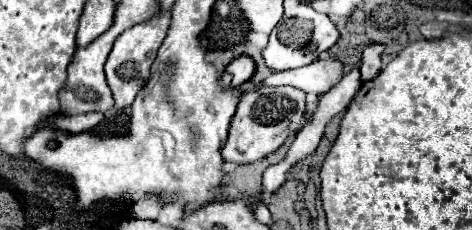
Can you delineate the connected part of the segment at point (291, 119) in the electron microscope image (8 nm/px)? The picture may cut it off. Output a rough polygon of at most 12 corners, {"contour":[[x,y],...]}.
{"contour":[[246,92],[222,148],[250,164],[300,130],[306,94]]}

